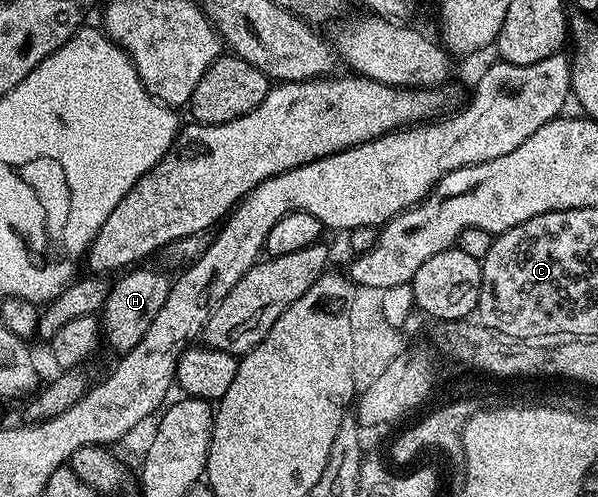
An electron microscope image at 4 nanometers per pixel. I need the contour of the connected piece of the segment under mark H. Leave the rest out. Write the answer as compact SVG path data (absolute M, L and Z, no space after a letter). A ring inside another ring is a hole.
M134 267L123 272L122 277L110 286L110 294L106 296L106 301L100 310L100 333L106 341L115 349L115 354L125 355L144 339L144 331L156 319L160 307L164 307L164 299L168 299L172 281L165 277L158 269L142 269L146 267Z

